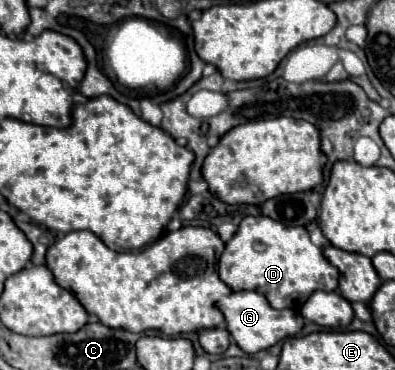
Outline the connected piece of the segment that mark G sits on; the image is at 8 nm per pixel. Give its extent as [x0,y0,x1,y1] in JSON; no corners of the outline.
[215,292,303,354]

